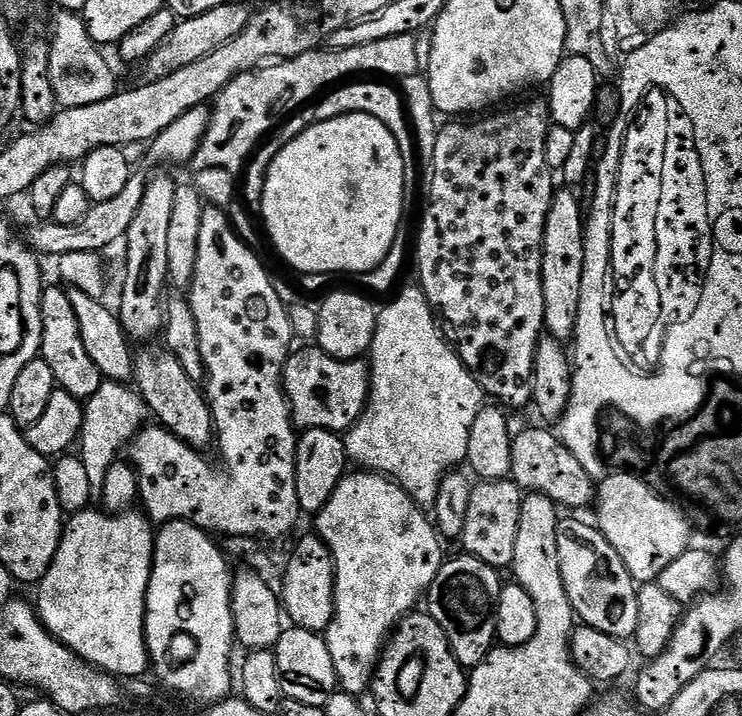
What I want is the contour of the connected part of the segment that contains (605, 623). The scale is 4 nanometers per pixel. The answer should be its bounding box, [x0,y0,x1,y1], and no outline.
[558,519,638,641]

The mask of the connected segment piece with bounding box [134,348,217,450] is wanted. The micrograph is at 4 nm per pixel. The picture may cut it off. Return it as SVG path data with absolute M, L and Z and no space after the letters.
M152 348L149 352L144 352L135 357L134 360L134 387L143 398L147 411L157 416L159 423L167 428L169 432L174 433L182 442L186 442L190 447L197 450L208 450L213 447L214 441L217 439L216 423L212 421L212 408L209 406L205 393L202 391L201 385L190 378L190 374L186 374L186 370L182 370L182 362L178 362L178 358L173 352Z

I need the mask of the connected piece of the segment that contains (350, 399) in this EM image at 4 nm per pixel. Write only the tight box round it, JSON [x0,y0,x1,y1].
[284,346,372,434]

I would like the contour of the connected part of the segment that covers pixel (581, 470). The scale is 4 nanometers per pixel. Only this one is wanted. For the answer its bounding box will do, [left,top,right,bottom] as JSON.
[510,428,598,510]

